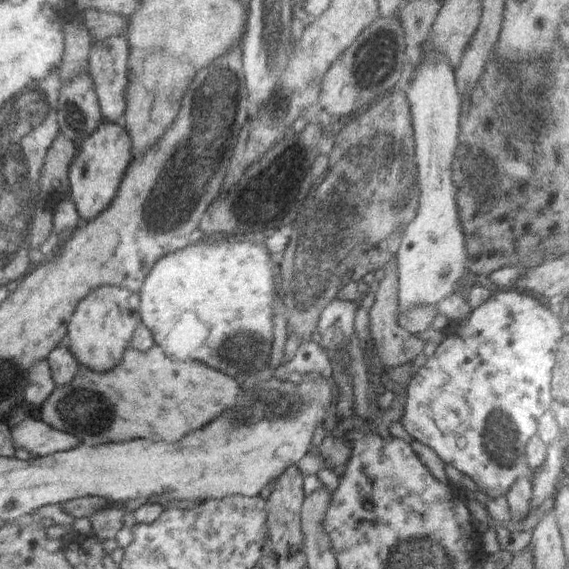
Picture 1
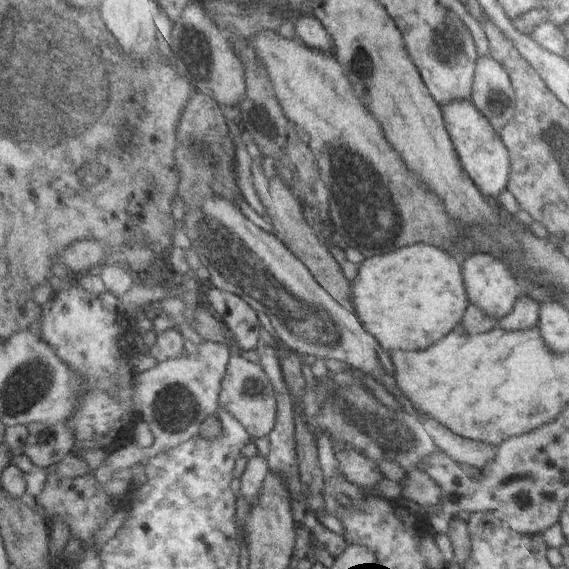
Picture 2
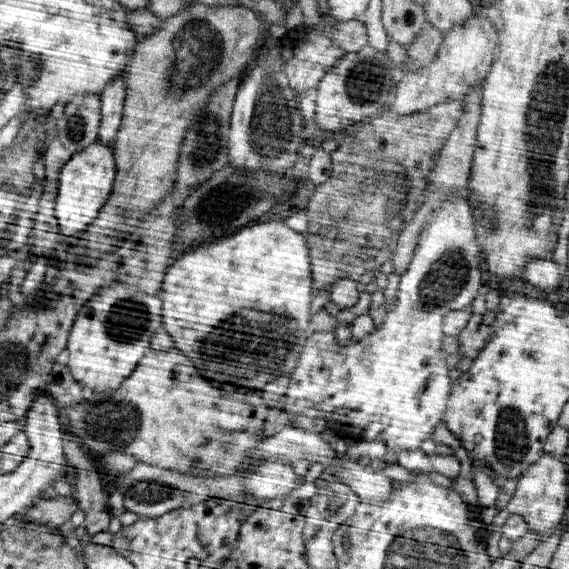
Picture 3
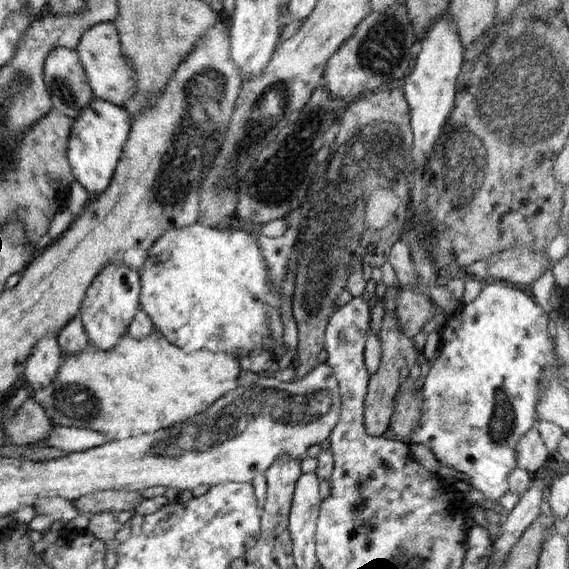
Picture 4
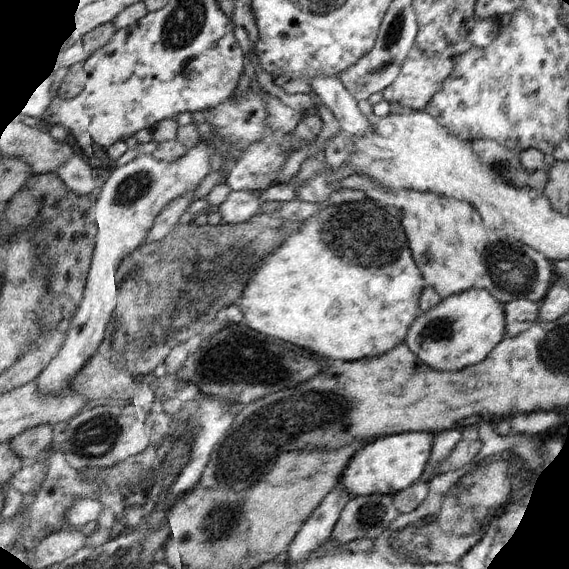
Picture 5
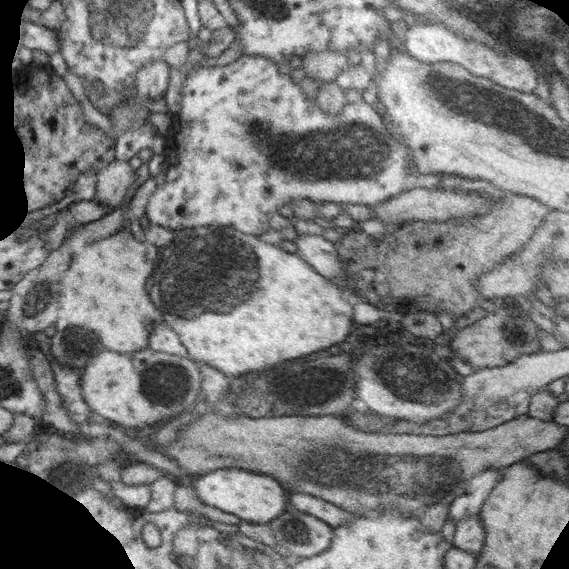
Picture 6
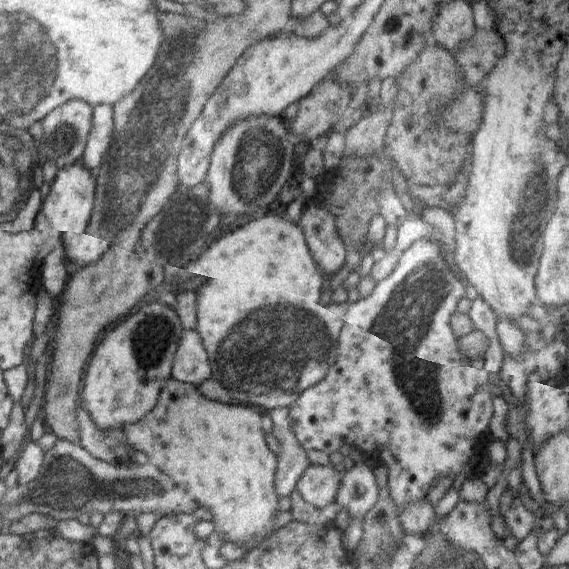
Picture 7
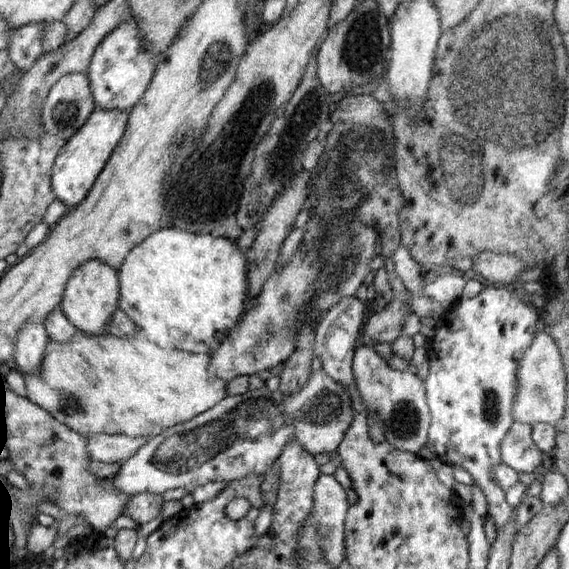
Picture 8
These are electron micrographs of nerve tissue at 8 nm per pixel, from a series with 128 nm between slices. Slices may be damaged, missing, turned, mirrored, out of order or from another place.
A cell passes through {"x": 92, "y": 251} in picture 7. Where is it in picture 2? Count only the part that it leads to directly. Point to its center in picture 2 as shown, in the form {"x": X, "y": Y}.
{"x": 483, "y": 155}

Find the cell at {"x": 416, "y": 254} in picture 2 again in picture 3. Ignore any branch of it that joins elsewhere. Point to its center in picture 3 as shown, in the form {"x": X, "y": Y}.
{"x": 239, "y": 309}

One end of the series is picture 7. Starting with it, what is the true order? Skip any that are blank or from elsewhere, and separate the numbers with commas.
7, 6, 3, 5, 1, 4, 8, 2

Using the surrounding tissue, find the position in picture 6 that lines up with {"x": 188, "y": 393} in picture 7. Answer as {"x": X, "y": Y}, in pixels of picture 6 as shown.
{"x": 132, "y": 318}

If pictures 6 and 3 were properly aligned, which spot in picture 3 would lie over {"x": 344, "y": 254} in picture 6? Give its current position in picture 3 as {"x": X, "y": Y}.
{"x": 354, "y": 257}

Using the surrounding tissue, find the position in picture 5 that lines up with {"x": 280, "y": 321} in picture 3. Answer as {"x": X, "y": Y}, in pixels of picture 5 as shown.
{"x": 319, "y": 235}

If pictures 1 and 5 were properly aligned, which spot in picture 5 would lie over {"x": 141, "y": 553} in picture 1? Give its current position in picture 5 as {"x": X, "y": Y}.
{"x": 552, "y": 120}

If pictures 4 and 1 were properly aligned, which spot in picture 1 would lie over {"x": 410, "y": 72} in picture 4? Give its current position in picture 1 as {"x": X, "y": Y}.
{"x": 403, "y": 76}

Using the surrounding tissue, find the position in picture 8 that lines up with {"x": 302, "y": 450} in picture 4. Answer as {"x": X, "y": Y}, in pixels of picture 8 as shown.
{"x": 316, "y": 454}

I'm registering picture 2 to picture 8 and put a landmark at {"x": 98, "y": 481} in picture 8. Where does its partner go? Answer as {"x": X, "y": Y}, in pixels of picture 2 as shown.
{"x": 499, "y": 485}

